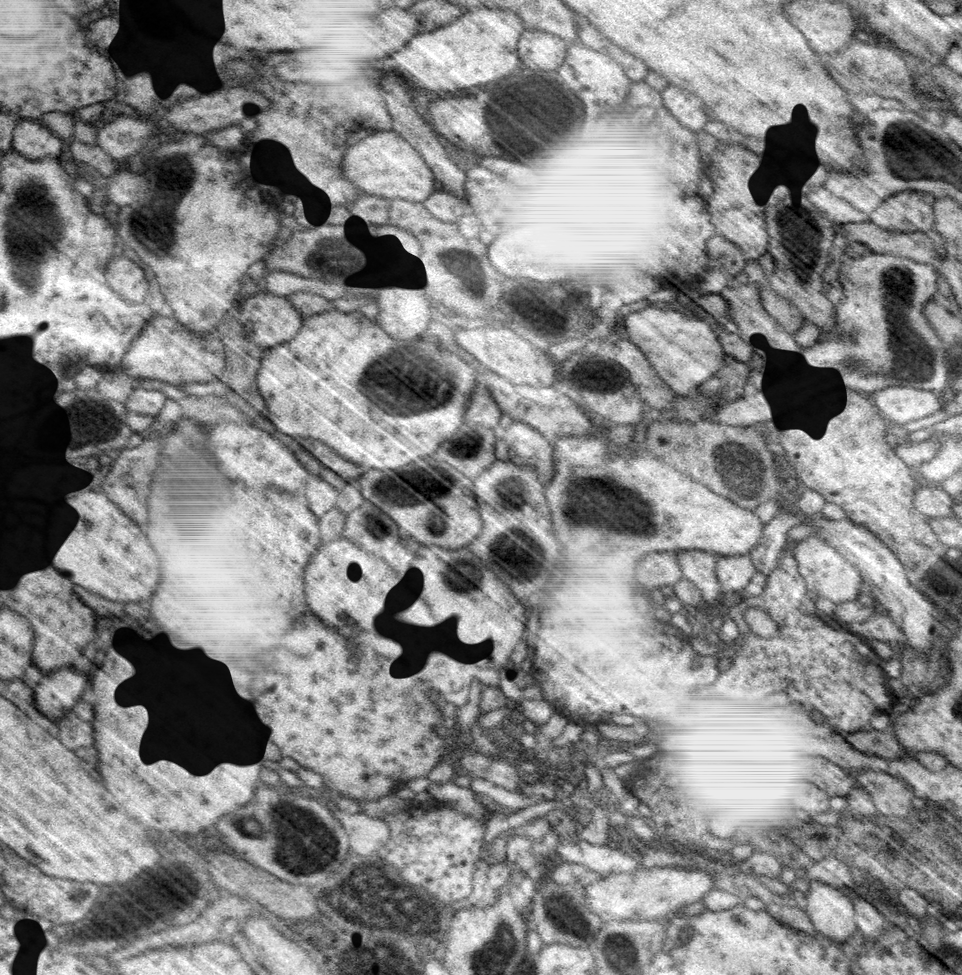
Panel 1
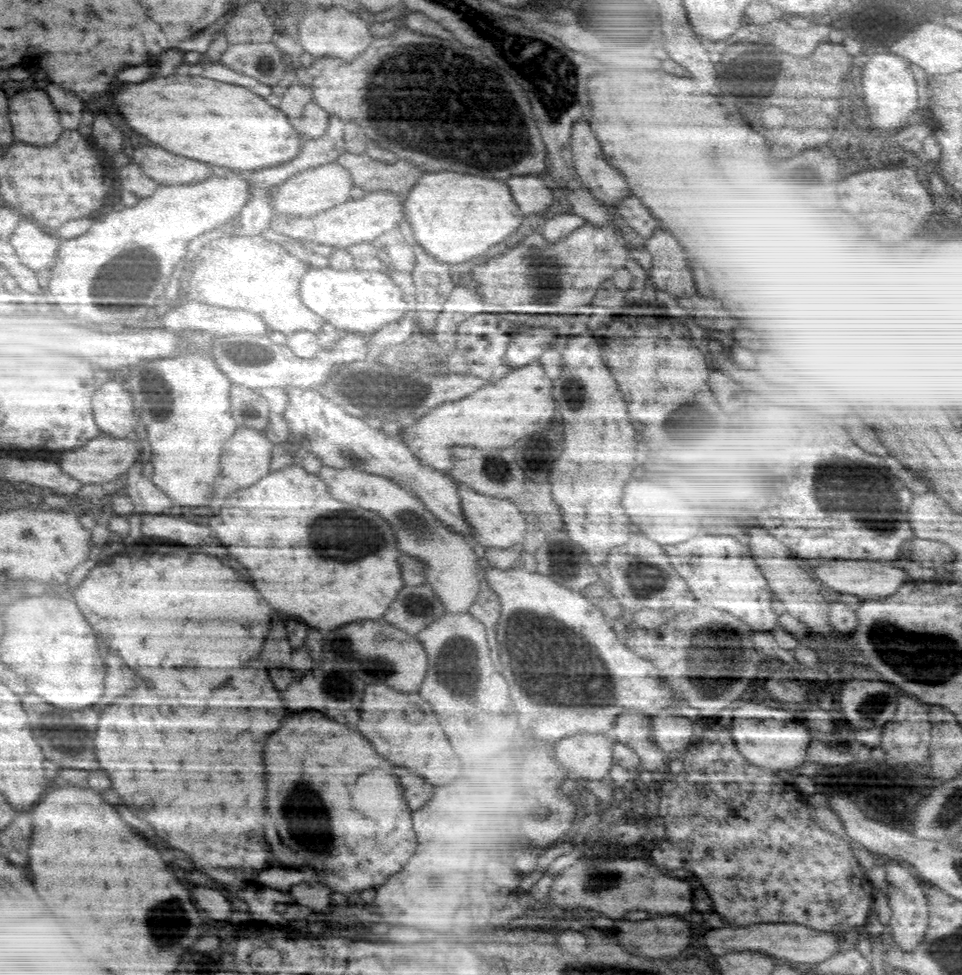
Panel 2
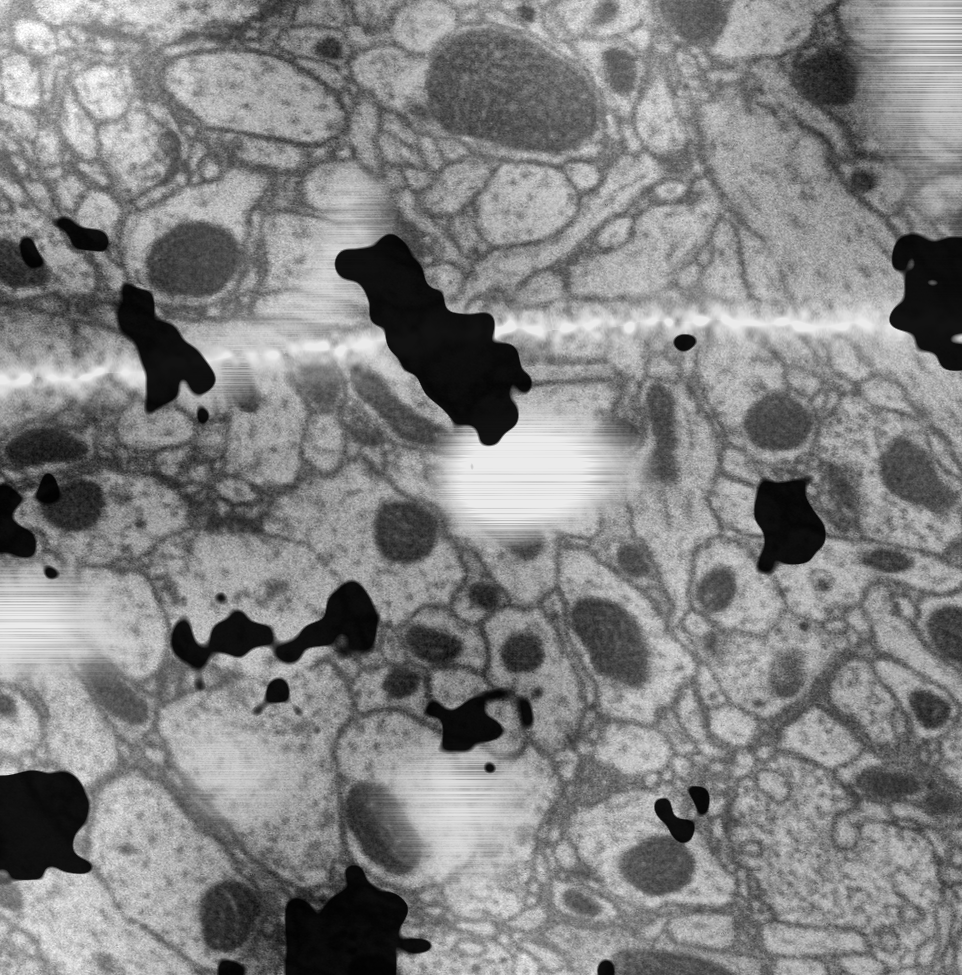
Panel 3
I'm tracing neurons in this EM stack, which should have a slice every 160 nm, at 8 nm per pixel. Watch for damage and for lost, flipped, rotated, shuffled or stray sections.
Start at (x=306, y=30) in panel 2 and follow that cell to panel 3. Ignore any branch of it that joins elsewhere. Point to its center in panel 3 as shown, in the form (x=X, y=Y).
(x=419, y=26)

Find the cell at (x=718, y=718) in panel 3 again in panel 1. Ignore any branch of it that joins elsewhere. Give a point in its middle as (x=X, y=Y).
(x=735, y=573)

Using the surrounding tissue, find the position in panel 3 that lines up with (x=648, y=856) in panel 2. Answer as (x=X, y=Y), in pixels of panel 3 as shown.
(x=710, y=850)

